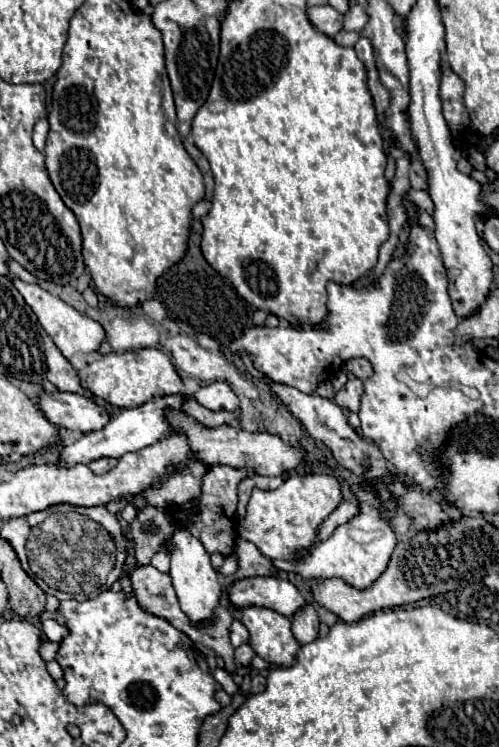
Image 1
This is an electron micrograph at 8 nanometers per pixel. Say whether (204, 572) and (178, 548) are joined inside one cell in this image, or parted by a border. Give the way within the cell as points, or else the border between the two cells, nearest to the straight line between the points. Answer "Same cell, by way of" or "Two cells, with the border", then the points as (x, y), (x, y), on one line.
Same cell, by way of (205, 567)

